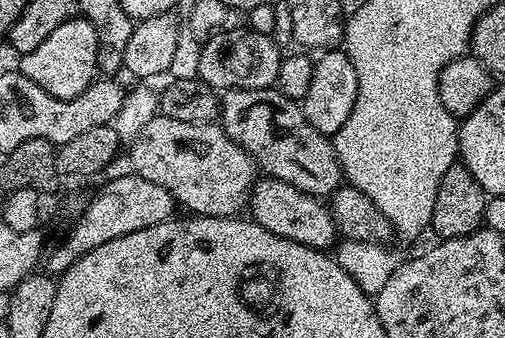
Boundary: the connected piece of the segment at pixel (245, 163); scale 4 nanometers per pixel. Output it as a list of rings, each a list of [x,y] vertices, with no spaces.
[[[158,114],[129,143],[133,173],[166,188],[183,211],[194,216],[228,218],[247,205],[250,187],[256,181],[251,158],[218,124],[180,124]]]

